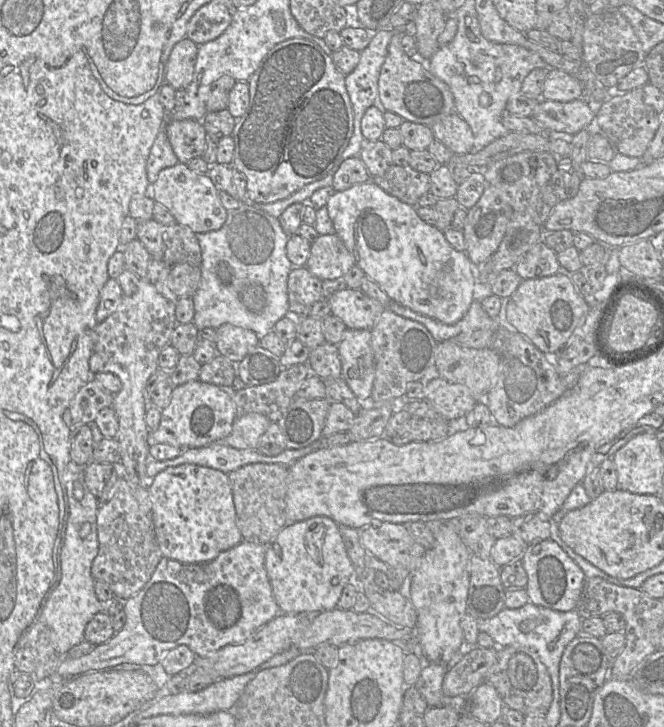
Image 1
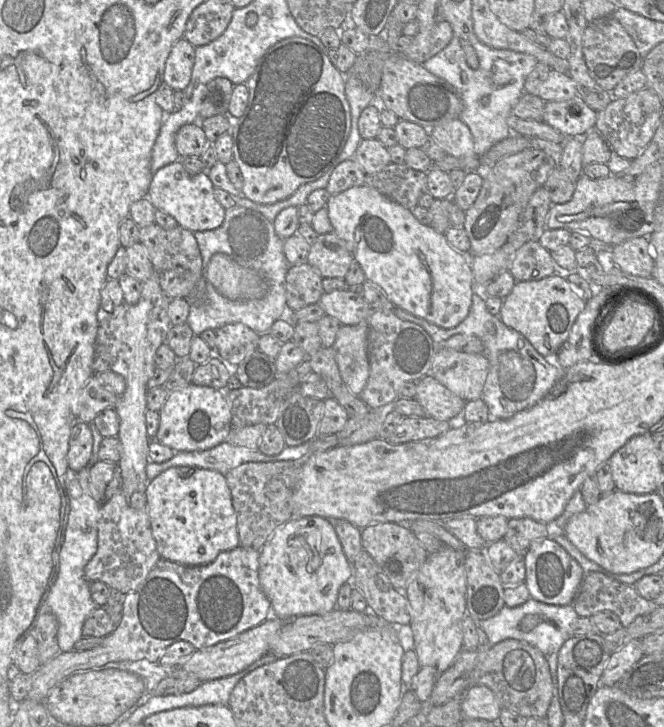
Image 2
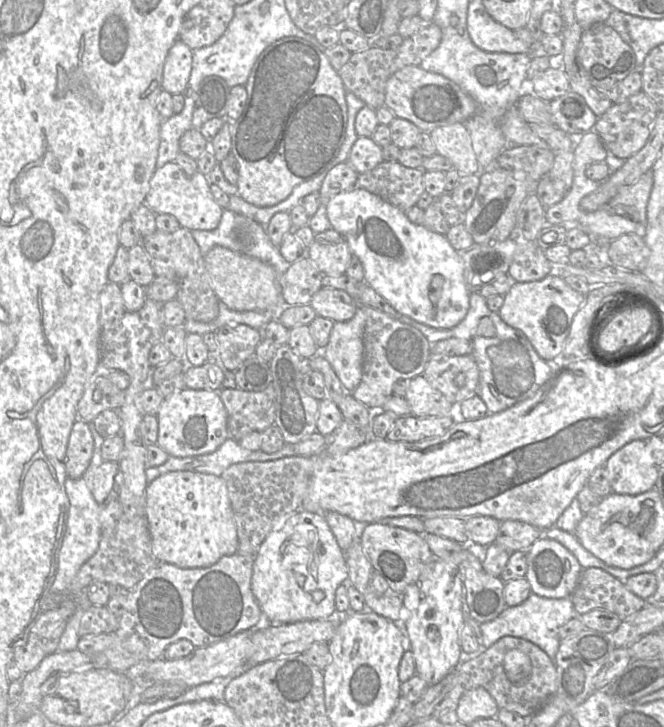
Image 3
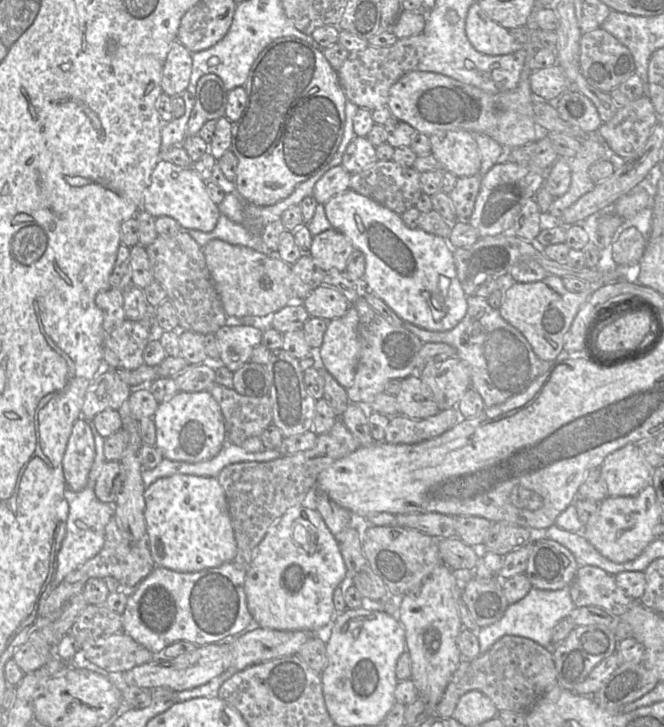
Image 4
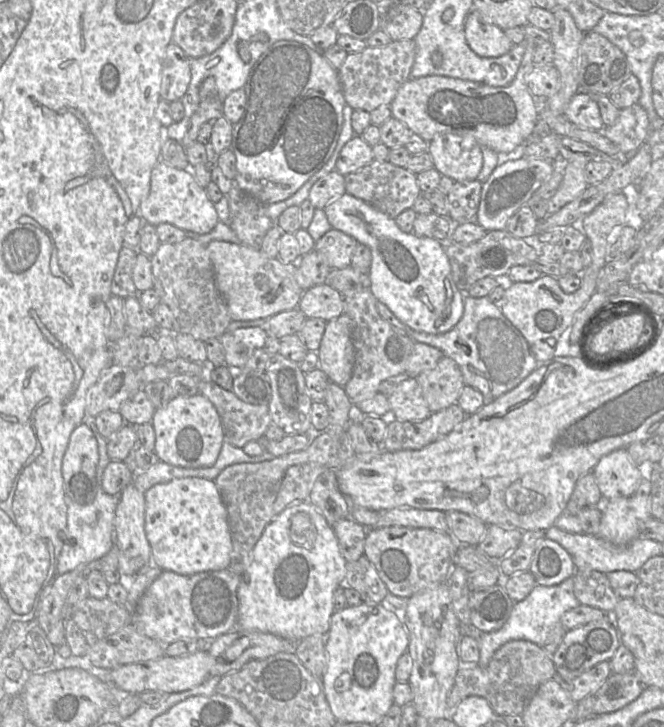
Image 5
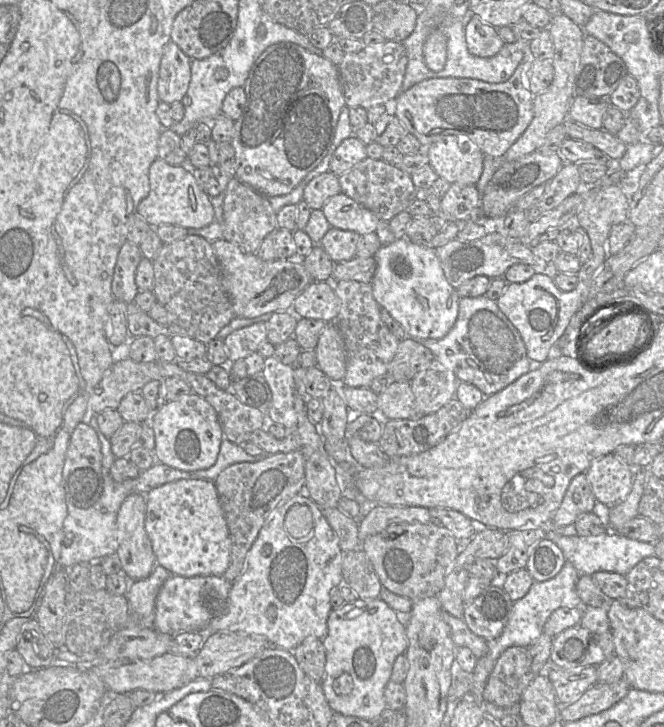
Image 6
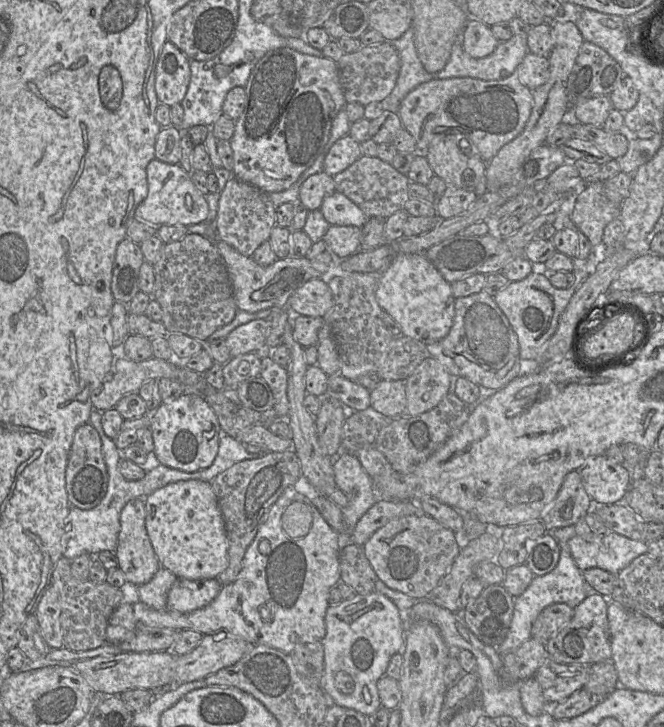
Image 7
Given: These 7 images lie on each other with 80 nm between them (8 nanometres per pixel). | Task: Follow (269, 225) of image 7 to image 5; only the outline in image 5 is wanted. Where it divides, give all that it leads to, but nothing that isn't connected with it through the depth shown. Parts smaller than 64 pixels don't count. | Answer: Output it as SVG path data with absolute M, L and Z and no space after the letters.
M234 181L232 188L225 196L229 206L229 226L238 237L240 244L252 248L260 248L265 234L276 224L268 215L267 205L269 204L263 204L252 195L243 191Z

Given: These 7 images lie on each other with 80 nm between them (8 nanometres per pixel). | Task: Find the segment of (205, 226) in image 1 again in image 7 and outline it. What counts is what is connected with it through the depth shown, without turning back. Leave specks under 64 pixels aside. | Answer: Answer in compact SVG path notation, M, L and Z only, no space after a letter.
M156 158L146 168L148 194L137 206L134 217L155 227L162 225L190 226L208 219L209 207L206 196L195 187L191 174L179 164L168 164Z

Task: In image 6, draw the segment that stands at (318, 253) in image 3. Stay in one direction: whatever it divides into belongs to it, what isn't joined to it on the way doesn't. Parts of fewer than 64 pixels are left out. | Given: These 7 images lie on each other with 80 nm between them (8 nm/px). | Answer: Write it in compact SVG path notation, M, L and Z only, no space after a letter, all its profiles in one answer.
M330 227L319 245L334 263L348 261L355 257L360 234Z

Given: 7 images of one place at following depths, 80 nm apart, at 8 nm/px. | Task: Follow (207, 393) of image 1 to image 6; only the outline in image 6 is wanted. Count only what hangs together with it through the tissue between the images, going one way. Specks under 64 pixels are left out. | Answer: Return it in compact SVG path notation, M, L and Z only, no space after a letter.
M191 393L167 401L157 412L152 412L149 424L155 437L156 463L182 471L208 469L216 463L223 431L214 408L201 396Z

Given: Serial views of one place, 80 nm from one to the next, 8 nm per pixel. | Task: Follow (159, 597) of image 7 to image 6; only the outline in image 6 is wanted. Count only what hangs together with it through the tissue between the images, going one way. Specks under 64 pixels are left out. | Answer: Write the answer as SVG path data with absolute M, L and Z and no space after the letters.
M156 564L148 577L130 581L126 598L132 614L142 621L143 626L152 626L158 592L170 575L165 568Z

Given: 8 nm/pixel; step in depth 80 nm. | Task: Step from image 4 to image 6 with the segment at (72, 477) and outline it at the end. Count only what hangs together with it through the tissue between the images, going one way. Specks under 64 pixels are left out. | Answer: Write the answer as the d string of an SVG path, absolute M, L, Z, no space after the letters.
M83 421L76 426L70 437L62 476L66 496L76 507L91 507L103 492L101 444L95 430Z

